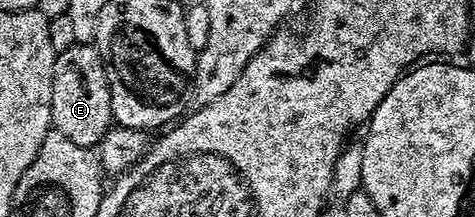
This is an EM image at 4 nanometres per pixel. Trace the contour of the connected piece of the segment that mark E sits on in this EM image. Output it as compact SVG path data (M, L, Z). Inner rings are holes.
M76 44L56 54L51 89L51 124L73 144L98 147L112 129L111 89L107 83L107 67L98 49L91 44Z

